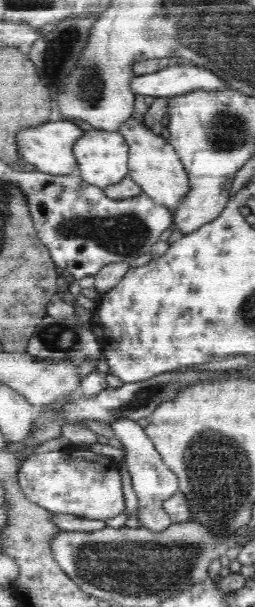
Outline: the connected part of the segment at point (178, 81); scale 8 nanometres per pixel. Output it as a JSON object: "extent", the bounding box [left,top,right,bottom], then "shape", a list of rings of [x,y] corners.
{"extent":[129,63,231,97],"shape":[[[191,63],[171,64],[152,74],[135,76],[129,88],[131,92],[151,97],[173,97],[195,90],[231,88],[212,71]]]}

